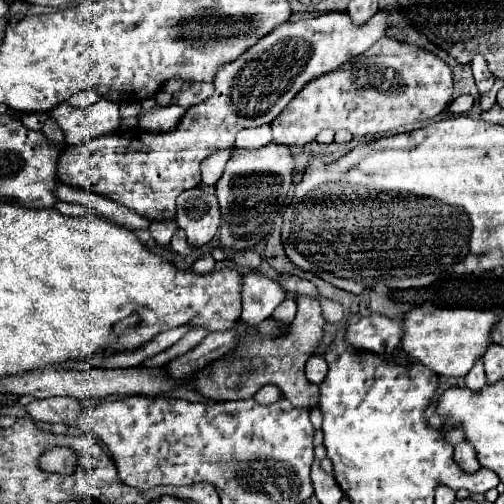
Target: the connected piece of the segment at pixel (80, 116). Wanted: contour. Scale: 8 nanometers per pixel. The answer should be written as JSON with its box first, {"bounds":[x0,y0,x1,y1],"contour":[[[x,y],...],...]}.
{"bounds":[50,99,120,145],"contour":[[[100,99],[86,109],[62,103],[50,111],[50,117],[60,123],[66,145],[88,143],[90,139],[112,135],[112,131],[118,131],[120,127],[118,105],[108,99]]]}

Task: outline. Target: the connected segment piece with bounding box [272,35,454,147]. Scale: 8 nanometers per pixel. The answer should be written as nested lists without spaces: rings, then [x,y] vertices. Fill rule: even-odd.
[[[382,37],[364,55],[306,83],[296,99],[272,121],[274,141],[302,147],[322,129],[348,129],[352,135],[388,133],[404,123],[440,115],[452,103],[452,67],[438,55],[396,37]]]

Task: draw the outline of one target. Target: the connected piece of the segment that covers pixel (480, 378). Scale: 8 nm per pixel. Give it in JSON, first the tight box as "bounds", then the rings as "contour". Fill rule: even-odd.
{"bounds":[464,357,486,391],"contour":[[[480,357],[480,359],[476,359],[476,363],[474,363],[472,371],[468,371],[468,375],[464,377],[464,381],[466,381],[466,387],[470,387],[472,391],[478,391],[478,389],[482,389],[482,387],[486,385],[484,359],[482,359],[482,357]]]}

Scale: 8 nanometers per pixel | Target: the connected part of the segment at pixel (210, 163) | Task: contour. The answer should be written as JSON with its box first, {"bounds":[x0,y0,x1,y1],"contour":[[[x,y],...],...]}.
{"bounds":[202,151,230,185],"contour":[[[218,151],[204,159],[202,163],[202,183],[204,185],[214,185],[220,179],[228,157],[230,157],[230,151]]]}

